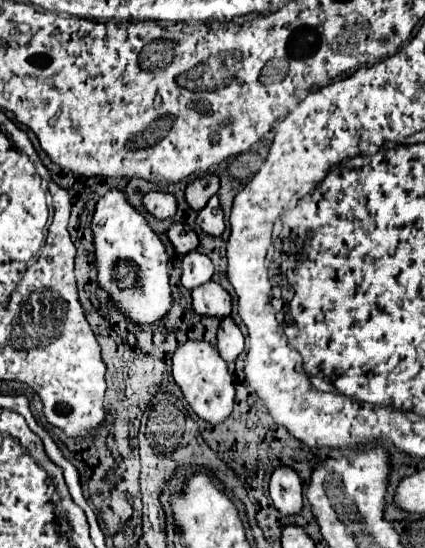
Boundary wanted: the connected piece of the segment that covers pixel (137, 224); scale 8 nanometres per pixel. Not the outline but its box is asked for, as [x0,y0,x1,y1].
[92,189,172,325]

